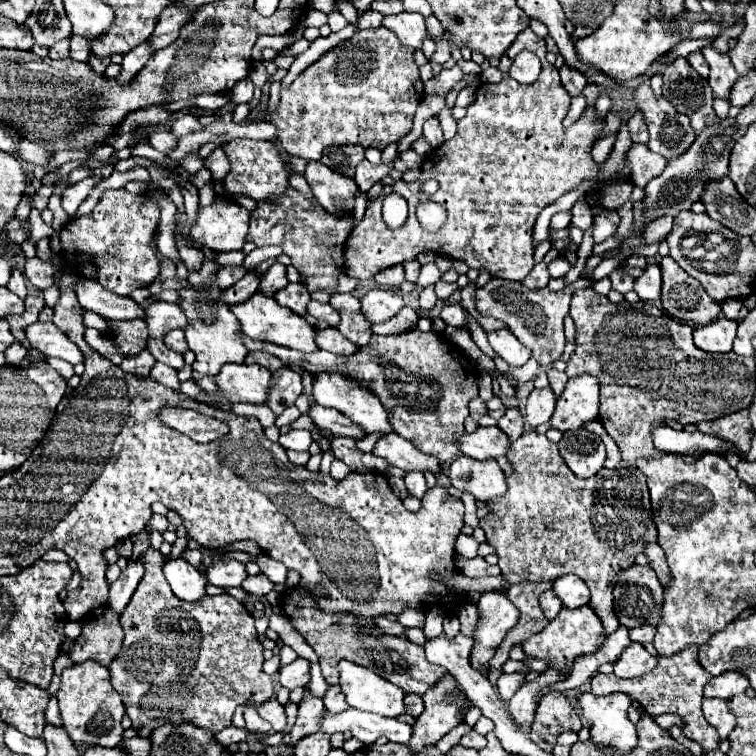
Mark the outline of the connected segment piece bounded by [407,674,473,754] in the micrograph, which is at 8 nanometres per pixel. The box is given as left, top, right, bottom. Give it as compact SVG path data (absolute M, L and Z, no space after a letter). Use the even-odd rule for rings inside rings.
M451 674L443 676L439 684L431 686L423 694L423 704L425 710L417 718L413 726L413 736L407 742L407 748L413 754L419 754L425 746L435 746L449 730L463 722L465 710L473 706L473 702L467 700L467 694L461 690L461 686ZM455 692L459 692L461 702L451 700L451 694Z

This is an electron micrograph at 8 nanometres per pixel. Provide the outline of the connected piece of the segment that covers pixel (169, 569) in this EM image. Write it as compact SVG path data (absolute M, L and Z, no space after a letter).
M183 558L167 560L163 566L163 574L165 574L173 594L181 600L197 602L197 598L201 598L205 594L205 584L207 584L205 574L197 572Z

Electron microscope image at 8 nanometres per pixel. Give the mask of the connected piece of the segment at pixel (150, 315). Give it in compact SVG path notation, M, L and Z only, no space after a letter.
M153 302L145 310L145 322L149 328L147 350L155 356L157 361L179 370L185 364L184 357L182 354L168 349L163 344L163 336L173 328L185 328L185 316L181 314L181 308L177 304Z

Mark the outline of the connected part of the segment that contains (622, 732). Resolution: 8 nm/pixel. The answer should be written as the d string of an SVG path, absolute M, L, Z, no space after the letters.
M583 692L577 700L577 708L589 722L591 740L597 746L605 752L617 750L617 754L629 754L629 750L637 746L635 724L627 718L627 708L631 704L627 694L613 692L607 696L595 696Z

